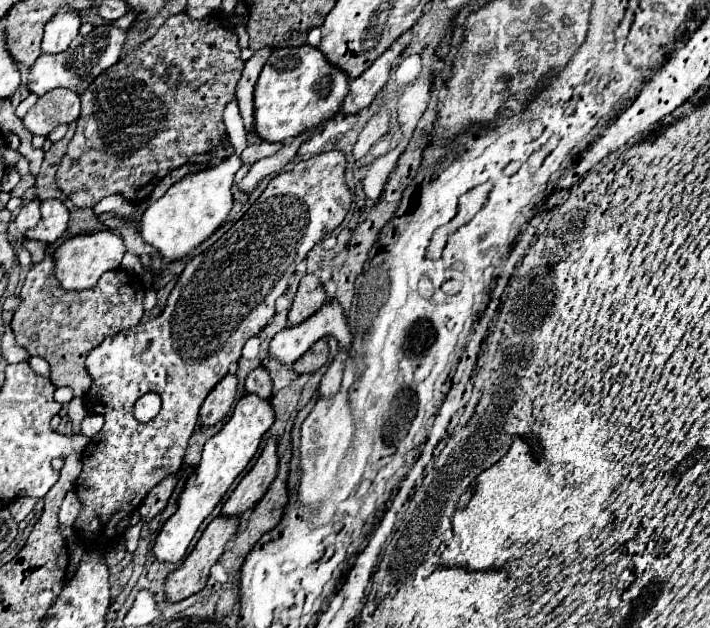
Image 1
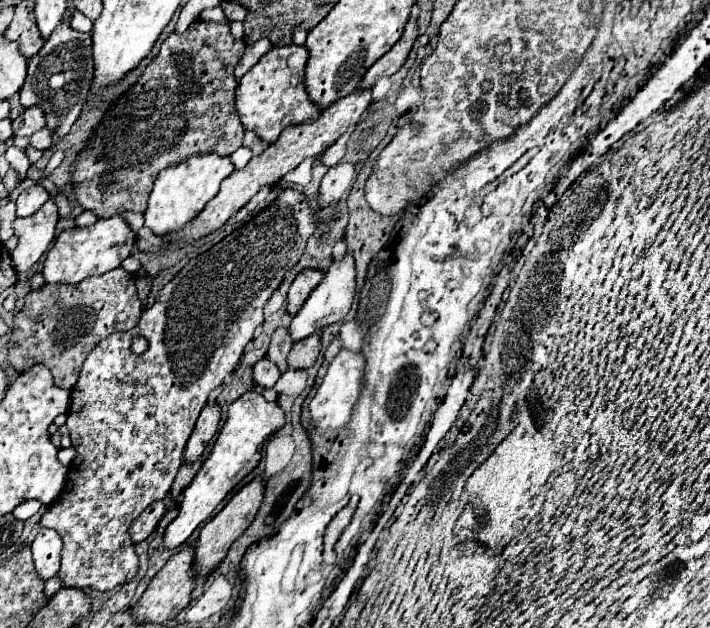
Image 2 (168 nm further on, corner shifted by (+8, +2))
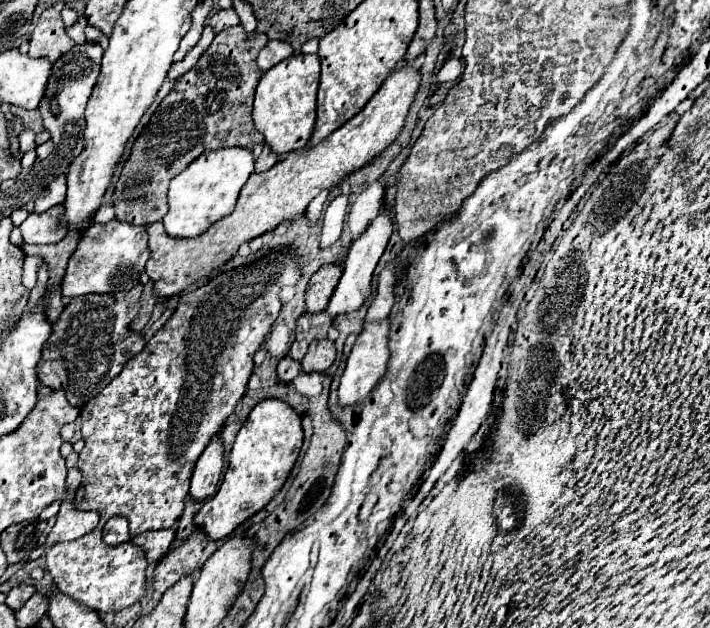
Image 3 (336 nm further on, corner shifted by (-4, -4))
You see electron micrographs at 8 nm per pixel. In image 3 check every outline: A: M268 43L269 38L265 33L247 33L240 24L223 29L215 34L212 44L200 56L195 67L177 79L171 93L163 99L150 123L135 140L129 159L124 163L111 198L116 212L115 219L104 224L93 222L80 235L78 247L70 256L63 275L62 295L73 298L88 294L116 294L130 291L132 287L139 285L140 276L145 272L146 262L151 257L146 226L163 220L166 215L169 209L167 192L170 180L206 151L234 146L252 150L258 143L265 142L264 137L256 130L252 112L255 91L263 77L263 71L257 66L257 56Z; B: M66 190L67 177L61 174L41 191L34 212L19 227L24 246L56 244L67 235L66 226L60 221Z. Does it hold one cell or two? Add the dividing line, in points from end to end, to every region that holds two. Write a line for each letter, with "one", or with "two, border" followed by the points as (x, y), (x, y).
A: two, border (115, 218), (130, 222), (145, 226)
B: two, border (62, 204), (56, 204), (42, 212), (33, 213)

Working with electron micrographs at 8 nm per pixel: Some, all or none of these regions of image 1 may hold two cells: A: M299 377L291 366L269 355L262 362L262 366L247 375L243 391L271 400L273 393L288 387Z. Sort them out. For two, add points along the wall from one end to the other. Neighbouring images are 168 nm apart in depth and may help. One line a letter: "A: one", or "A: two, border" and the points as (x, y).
A: two, border (262, 366), (268, 371), (272, 381), (273, 392)

